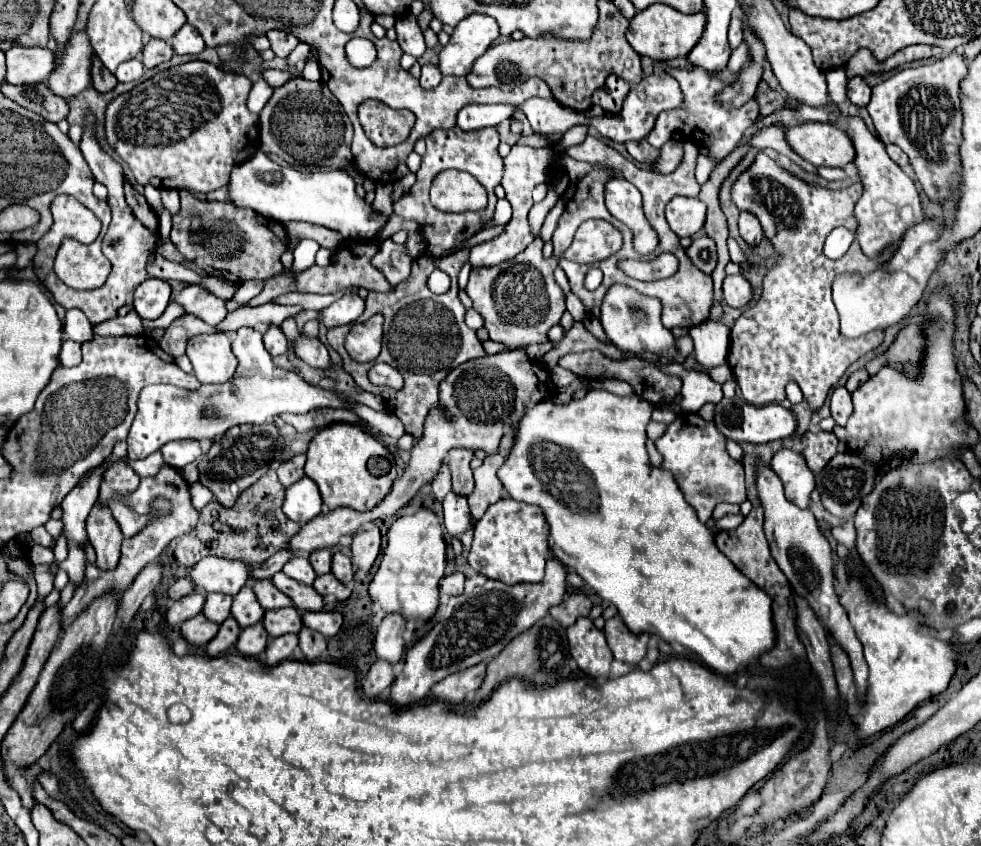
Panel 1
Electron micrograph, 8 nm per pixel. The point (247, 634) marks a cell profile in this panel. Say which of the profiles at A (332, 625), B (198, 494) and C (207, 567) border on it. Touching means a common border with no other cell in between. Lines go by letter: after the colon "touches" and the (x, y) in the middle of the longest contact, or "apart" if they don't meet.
A: apart
B: apart
C: apart

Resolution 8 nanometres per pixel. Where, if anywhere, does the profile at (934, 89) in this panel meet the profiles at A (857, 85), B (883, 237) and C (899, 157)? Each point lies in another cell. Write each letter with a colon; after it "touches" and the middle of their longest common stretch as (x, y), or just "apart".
A: touches (869, 98)
B: touches (879, 138)
C: touches (902, 150)

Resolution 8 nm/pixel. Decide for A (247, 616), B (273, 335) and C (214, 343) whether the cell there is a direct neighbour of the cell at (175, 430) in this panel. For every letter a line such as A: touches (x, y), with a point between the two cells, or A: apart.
A: apart
B: touches (265, 346)
C: touches (235, 370)

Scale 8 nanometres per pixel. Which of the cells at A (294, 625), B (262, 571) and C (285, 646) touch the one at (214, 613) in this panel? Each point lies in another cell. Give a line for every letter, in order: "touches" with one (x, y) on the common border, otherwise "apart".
A: apart
B: apart
C: apart

